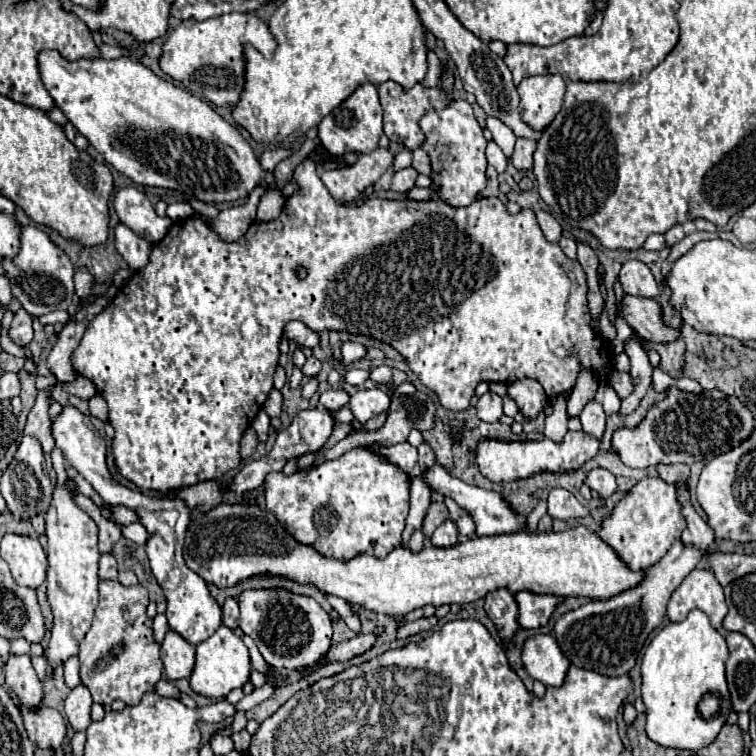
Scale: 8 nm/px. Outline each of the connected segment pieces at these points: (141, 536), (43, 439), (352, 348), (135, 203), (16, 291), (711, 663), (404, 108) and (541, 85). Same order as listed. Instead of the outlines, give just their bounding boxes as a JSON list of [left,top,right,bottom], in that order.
[[122,524,146,546],[24,386,54,454],[342,342,366,364],[114,188,172,244],[2,224,74,316],[642,610,732,750],[378,60,454,150],[520,74,566,130]]

